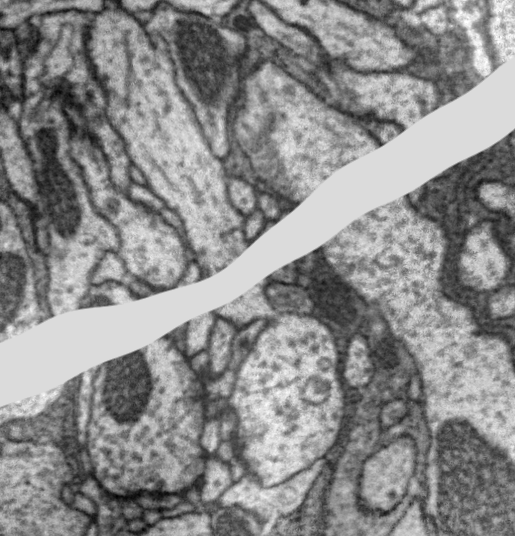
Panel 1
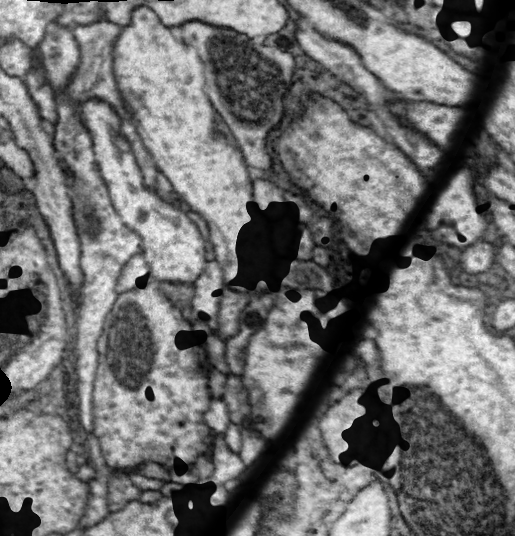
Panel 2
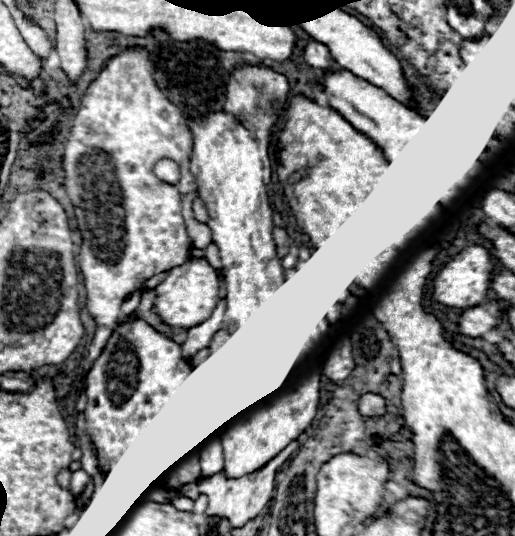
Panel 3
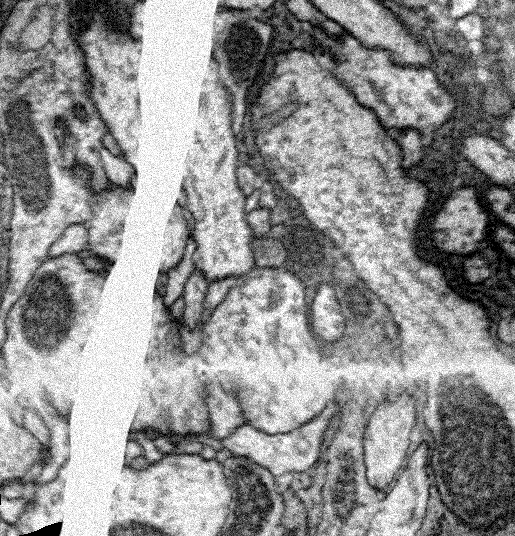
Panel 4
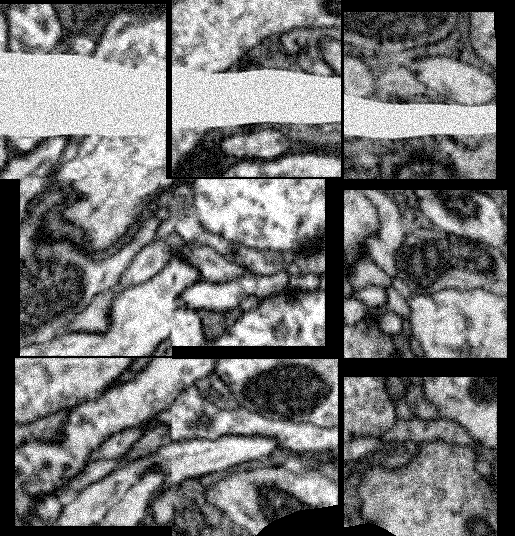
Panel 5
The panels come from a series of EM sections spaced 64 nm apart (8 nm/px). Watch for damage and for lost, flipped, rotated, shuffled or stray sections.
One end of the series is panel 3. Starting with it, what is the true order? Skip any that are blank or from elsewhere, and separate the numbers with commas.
3, 4, 1, 2, 5

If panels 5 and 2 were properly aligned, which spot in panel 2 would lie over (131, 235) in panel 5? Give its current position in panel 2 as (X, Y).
(298, 180)

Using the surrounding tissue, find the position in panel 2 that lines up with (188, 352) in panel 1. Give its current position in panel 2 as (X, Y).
(191, 325)

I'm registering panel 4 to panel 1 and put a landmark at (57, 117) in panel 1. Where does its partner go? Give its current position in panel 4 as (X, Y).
(30, 90)

